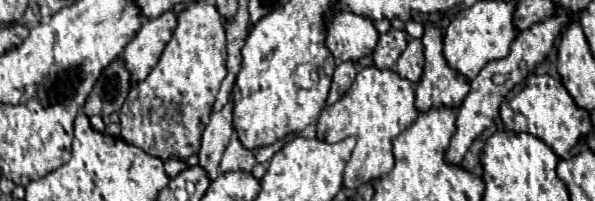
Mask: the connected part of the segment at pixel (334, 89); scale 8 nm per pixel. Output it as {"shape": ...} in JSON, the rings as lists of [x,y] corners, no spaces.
{"shape":[[[344,61],[344,63],[340,63],[336,67],[336,71],[332,75],[332,87],[330,87],[330,95],[328,95],[328,105],[338,101],[348,91],[348,85],[352,85],[354,77],[356,77],[356,63],[354,61]]]}

